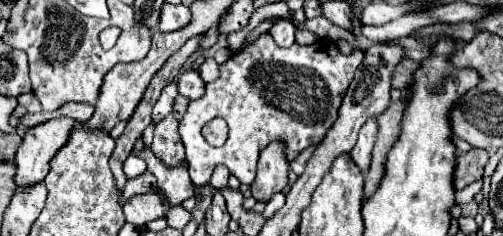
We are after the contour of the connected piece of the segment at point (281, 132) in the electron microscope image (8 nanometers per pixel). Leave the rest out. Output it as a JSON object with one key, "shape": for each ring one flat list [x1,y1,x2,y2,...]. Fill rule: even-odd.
{"shape":[[269,32,261,34,255,44,235,52,221,66,221,76,207,84,205,96,193,100,179,122,193,184,207,184,213,168,219,164,227,166,239,182,251,184,259,154,267,144,281,142,289,162,305,148,319,144,333,126,341,100,361,60,361,50,345,56,331,40,317,40,311,46,293,44,289,48,279,48],[213,118,223,118,229,126,229,138,221,148,207,144,201,134,201,128]]}

